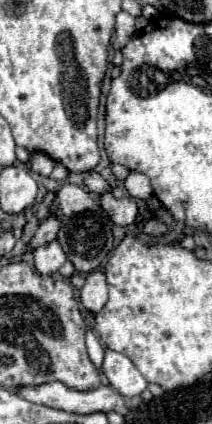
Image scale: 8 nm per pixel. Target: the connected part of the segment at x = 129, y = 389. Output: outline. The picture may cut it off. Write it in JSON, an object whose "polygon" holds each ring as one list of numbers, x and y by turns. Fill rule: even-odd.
{"polygon":[[106,349,102,373,108,377,110,385,124,397,140,395,144,389,148,389,148,381,140,375,140,371,136,371,134,363,124,353]]}

